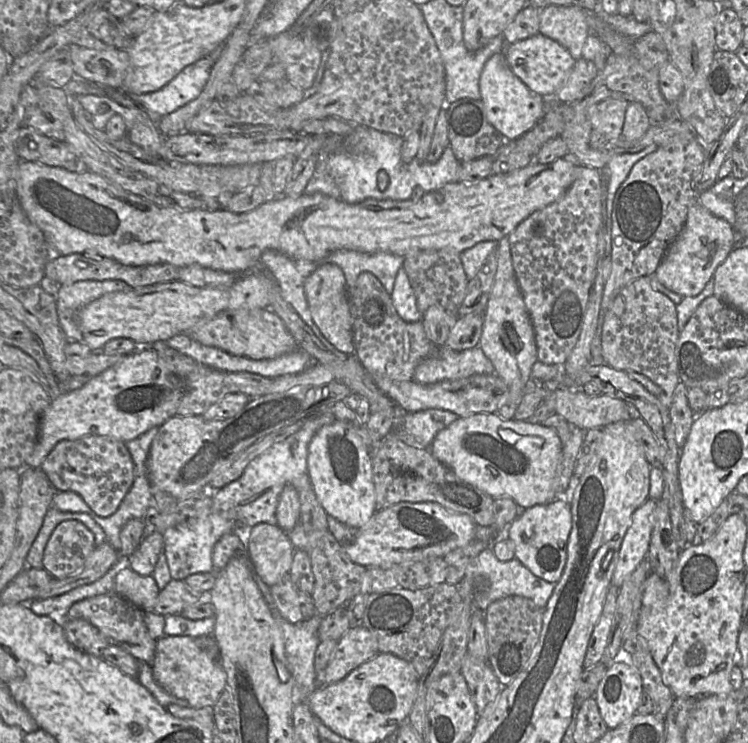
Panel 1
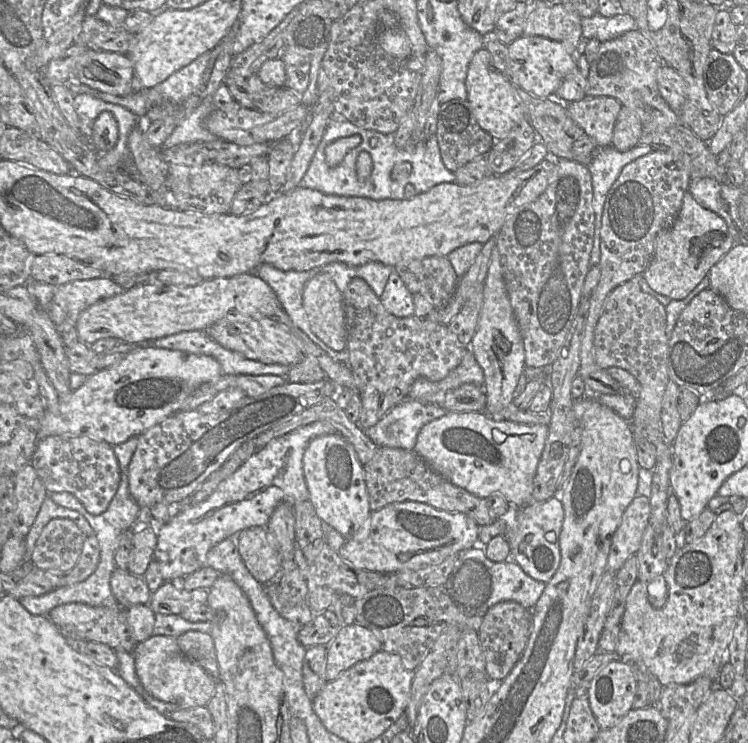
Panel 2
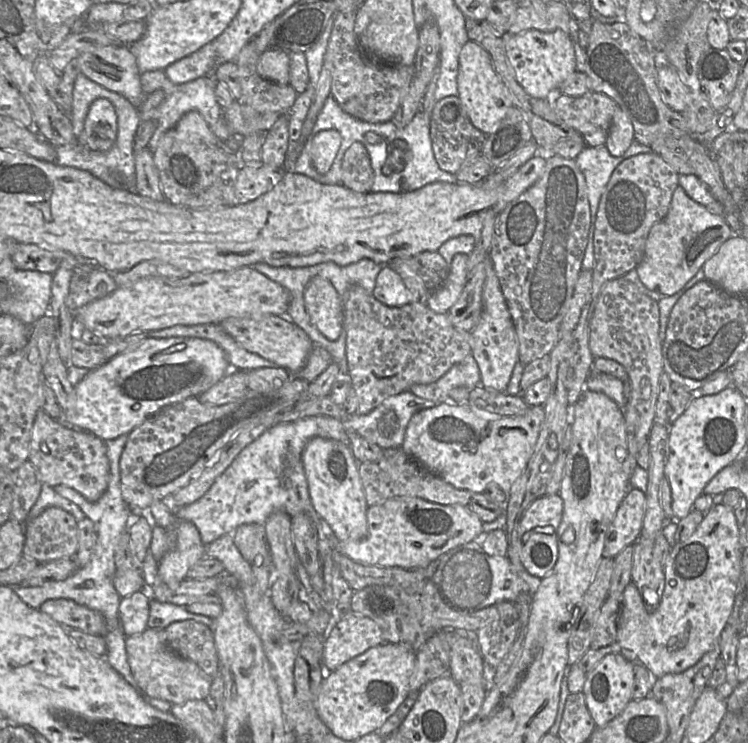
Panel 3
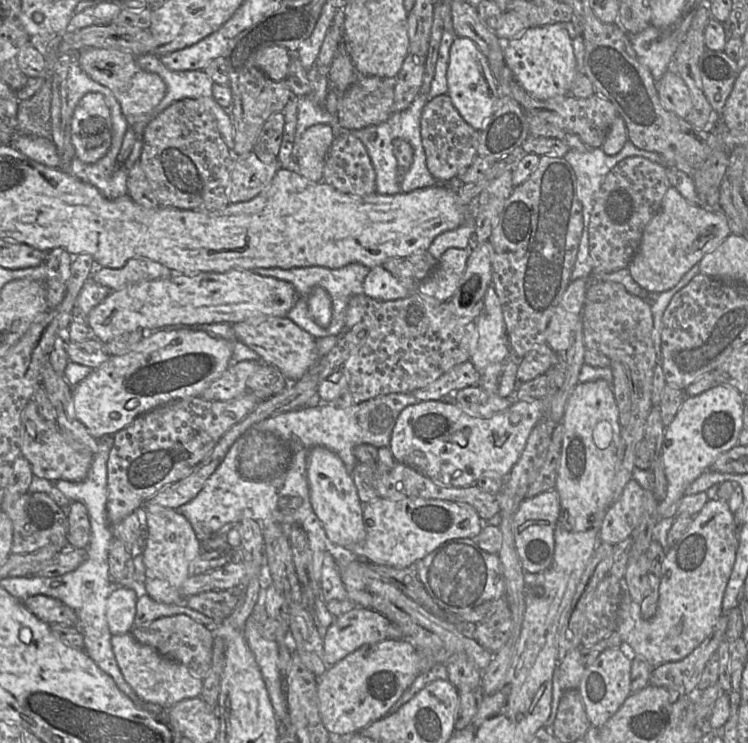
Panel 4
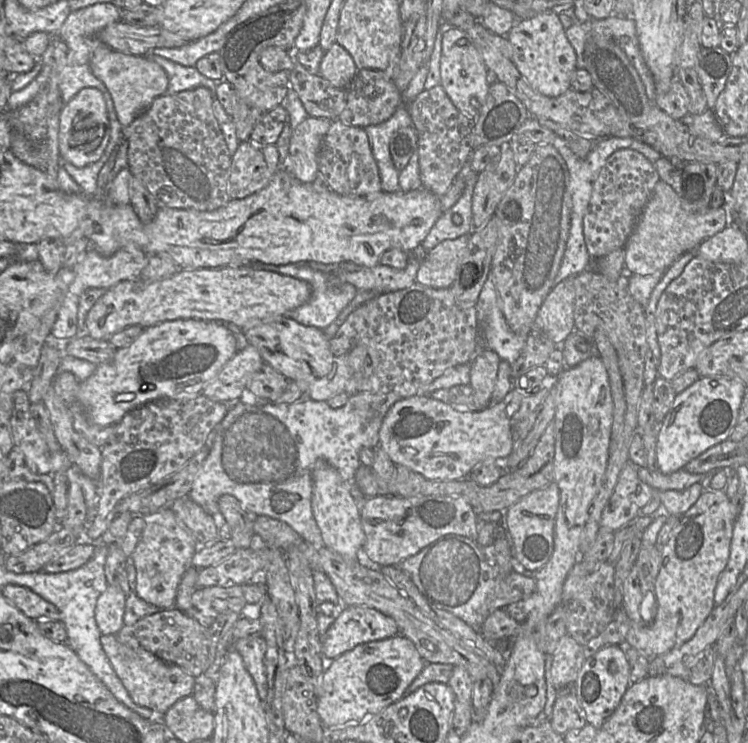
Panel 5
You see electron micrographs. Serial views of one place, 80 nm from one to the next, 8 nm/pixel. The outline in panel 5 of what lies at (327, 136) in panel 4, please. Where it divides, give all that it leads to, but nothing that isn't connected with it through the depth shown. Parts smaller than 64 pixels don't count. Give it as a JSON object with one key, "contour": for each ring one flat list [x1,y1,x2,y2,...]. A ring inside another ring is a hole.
{"contour":[[308,117,291,134,289,154,283,164,293,177,311,184,319,176,318,153,332,120]]}

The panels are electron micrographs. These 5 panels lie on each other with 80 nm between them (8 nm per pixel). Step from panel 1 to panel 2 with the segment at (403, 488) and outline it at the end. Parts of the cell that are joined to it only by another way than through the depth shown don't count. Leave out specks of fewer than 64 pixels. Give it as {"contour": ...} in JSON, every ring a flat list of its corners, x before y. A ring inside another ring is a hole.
{"contour":[[380,447,375,456,363,465,364,478,371,511,389,504,415,501,432,505,448,512,464,513,479,526,492,524,497,518,491,514,488,501,454,485,434,470,414,450,396,447]]}

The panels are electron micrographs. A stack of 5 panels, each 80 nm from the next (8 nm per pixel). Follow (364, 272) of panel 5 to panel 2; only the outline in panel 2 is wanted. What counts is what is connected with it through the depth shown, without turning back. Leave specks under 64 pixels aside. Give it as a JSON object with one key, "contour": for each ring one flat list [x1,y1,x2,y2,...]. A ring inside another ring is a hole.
{"contour":[[392,270,380,296,383,306,397,317,414,315,413,297,396,270]]}

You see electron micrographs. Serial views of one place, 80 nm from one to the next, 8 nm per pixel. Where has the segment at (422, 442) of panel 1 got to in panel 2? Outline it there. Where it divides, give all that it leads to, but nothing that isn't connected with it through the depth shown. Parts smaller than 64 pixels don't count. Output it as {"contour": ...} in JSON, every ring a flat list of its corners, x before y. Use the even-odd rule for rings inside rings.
{"contour":[[408,397,391,408,378,423,366,429,365,433,379,447,414,450,422,427,447,412,436,403]]}

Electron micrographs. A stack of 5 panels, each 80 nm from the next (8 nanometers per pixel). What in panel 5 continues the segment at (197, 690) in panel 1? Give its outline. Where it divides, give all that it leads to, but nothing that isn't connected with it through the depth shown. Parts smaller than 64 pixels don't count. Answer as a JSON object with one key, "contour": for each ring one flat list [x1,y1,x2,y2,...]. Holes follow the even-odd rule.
{"contour":[[115,634,102,635,100,641,117,676,135,704,163,714,179,699,192,694,195,677,181,667,163,661,144,648,120,643]]}

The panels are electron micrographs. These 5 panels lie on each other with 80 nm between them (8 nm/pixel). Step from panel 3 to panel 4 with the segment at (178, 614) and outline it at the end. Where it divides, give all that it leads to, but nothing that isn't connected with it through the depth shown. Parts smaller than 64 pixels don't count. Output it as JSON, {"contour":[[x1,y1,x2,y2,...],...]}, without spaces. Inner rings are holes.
{"contour":[[140,591,138,593,138,600,136,603,136,615,134,619,134,624,137,627,148,626,154,620,173,616,177,614,185,614,192,619,204,624,211,629,214,624,213,619,210,617,189,608,185,601,180,601,178,603,166,604,154,600,147,594,142,594]]}

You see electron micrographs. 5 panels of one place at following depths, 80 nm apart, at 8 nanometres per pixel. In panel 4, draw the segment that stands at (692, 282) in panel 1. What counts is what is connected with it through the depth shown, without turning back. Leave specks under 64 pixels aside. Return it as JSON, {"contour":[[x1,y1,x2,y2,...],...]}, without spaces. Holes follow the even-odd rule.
{"contour":[[673,187,664,195,658,212,643,231,640,245,627,269,646,291,662,293,675,287,682,277,708,253,714,251,731,231,723,215,690,204]]}

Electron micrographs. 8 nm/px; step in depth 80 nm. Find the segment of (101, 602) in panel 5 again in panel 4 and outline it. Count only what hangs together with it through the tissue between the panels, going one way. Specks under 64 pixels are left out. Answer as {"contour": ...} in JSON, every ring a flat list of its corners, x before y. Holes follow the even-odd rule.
{"contour":[[114,586,106,608,106,618,112,635,130,633,135,627,137,600,138,594,130,586]]}

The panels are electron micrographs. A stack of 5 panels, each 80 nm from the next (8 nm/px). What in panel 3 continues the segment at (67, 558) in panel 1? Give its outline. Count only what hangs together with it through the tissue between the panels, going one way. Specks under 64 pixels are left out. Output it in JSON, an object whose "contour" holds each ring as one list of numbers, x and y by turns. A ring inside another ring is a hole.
{"contour":[[48,507,38,516,23,523,22,556,46,563,61,558,73,558,78,549,77,522,58,507]]}

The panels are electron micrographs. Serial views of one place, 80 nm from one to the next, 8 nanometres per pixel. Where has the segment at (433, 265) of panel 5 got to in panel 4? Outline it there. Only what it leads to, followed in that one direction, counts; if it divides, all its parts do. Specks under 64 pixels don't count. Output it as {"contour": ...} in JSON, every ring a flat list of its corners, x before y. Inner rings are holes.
{"contour":[[450,248,438,261,435,270,418,283,418,292,438,301,449,301,465,271,469,249]]}

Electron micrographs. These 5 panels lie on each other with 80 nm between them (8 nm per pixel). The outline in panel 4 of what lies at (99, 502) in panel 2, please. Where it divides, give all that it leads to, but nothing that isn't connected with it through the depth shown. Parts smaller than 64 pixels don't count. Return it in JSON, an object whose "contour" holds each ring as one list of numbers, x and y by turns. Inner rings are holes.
{"contour":[[31,400,21,415,20,450,31,465,34,476,55,483,58,480,79,482,87,477,94,454,78,442,67,441,58,428,52,428,38,413,36,404]]}

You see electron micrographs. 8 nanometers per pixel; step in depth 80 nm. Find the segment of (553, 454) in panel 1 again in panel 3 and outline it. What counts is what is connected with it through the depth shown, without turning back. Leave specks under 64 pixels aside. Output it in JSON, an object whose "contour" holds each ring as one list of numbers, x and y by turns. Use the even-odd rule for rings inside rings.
{"contour":[[438,403,432,408,423,409,413,415,407,425,405,438,401,449,425,469,458,489,484,493,485,488,489,484,496,484,506,493,507,498,507,494,509,493,511,486,521,476,533,454,544,417,544,406,529,406,526,413,521,416,502,417,488,412,474,410,468,405,453,406,447,403]]}

